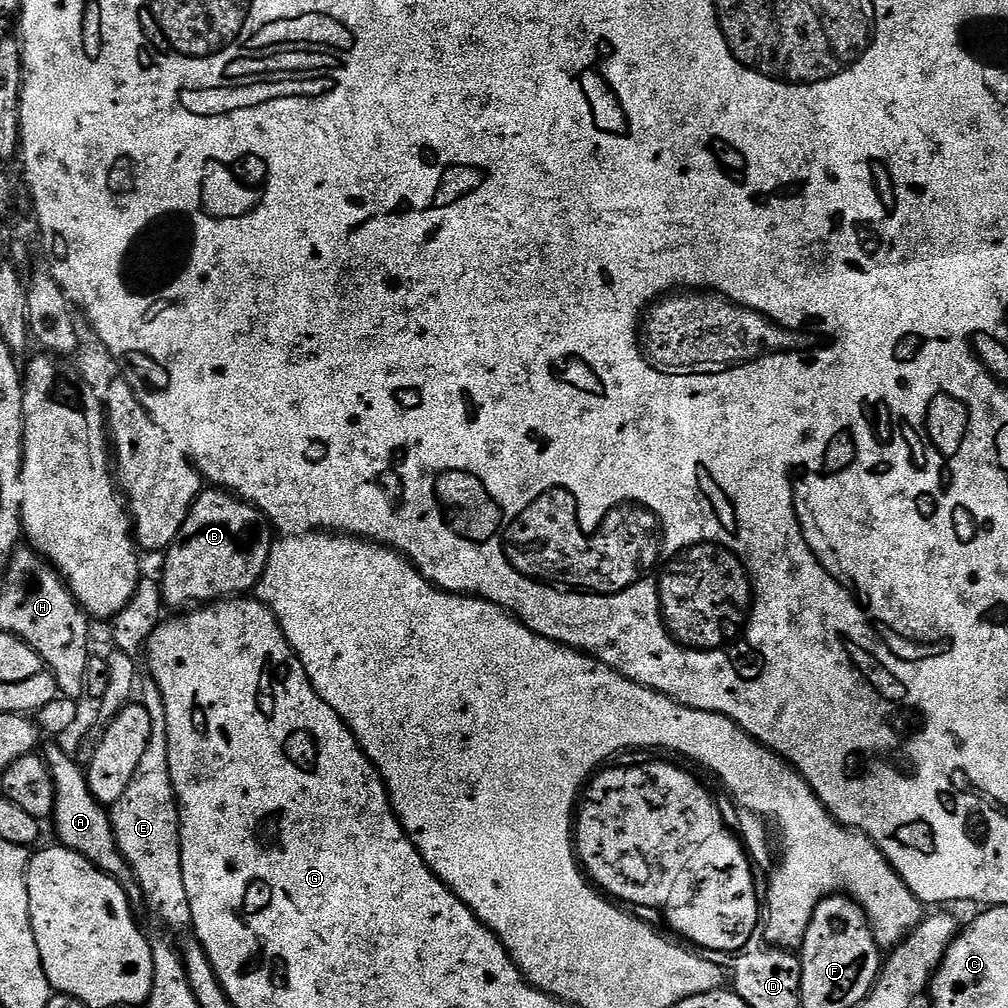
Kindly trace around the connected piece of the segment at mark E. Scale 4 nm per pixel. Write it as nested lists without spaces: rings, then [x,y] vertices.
[[[154,734],[150,738],[146,754],[142,754],[142,762],[138,762],[130,786],[126,786],[126,794],[111,805],[110,815],[116,845],[136,875],[146,908],[166,927],[187,929],[192,923],[192,911],[190,898],[186,898],[186,882],[182,882],[180,809],[170,782],[167,735]]]

